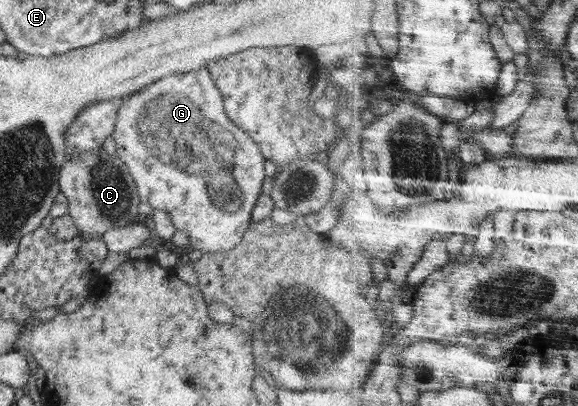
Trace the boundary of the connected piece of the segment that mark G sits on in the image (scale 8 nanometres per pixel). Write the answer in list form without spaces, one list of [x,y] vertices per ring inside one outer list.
[[[207,66],[196,71],[189,71],[179,74],[172,74],[162,79],[148,84],[146,88],[139,92],[134,92],[124,99],[124,105],[118,111],[116,125],[112,131],[118,157],[122,160],[130,176],[133,178],[137,187],[138,196],[142,203],[148,203],[152,208],[168,212],[171,222],[176,230],[187,232],[190,236],[190,245],[197,251],[204,252],[227,252],[238,246],[243,239],[243,234],[251,225],[252,211],[256,206],[257,200],[262,195],[262,186],[265,180],[265,157],[259,150],[258,144],[244,131],[238,127],[226,114],[224,110],[224,100],[220,89],[210,77]]]

